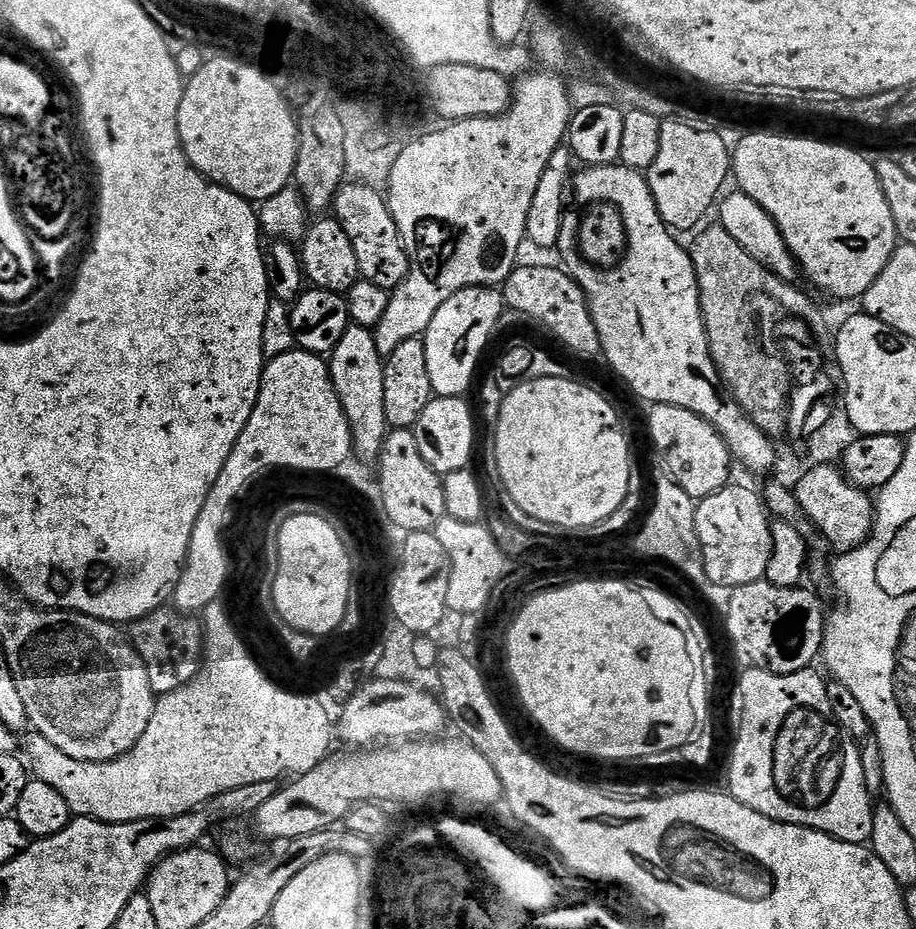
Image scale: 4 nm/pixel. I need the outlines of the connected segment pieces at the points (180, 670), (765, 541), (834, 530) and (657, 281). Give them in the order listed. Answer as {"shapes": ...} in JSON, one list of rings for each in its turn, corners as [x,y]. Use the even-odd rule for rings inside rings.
{"shapes":[[[[172,606],[155,608],[150,614],[131,625],[130,643],[146,666],[152,691],[163,694],[178,690],[200,672],[204,658],[204,633],[195,615],[181,612]]],[[[729,483],[728,487],[710,494],[696,505],[696,529],[704,569],[717,589],[731,590],[764,579],[772,549],[772,520],[759,491],[744,484]]],[[[835,463],[810,469],[794,491],[799,511],[804,516],[808,515],[809,522],[824,535],[824,540],[833,548],[833,553],[852,551],[872,533],[872,524],[876,520],[873,497],[865,489],[855,488]]],[[[619,162],[597,168],[585,167],[580,171],[573,175],[570,190],[578,190],[578,196],[584,202],[596,200],[596,198],[610,198],[612,202],[616,202],[628,216],[626,222],[630,228],[632,248],[636,256],[636,258],[630,258],[624,264],[624,268],[618,270],[616,274],[614,272],[600,274],[600,272],[594,272],[584,262],[578,262],[578,256],[574,250],[576,218],[565,211],[558,253],[560,252],[561,258],[564,259],[562,264],[568,275],[576,279],[578,286],[586,294],[588,309],[600,339],[602,356],[608,359],[609,366],[628,383],[629,390],[638,399],[645,400],[645,405],[682,406],[682,410],[690,410],[698,414],[706,422],[710,422],[714,430],[718,430],[718,434],[726,442],[728,453],[732,455],[737,465],[745,464],[752,472],[771,473],[775,466],[777,445],[772,445],[775,444],[773,437],[765,434],[748,417],[742,410],[742,406],[738,406],[738,402],[724,391],[724,385],[720,383],[720,375],[710,358],[710,350],[706,342],[706,326],[702,322],[702,306],[698,294],[698,278],[694,274],[694,262],[689,249],[680,248],[679,242],[672,237],[675,236],[673,229],[669,228],[658,214],[645,173],[626,168]]]]}

